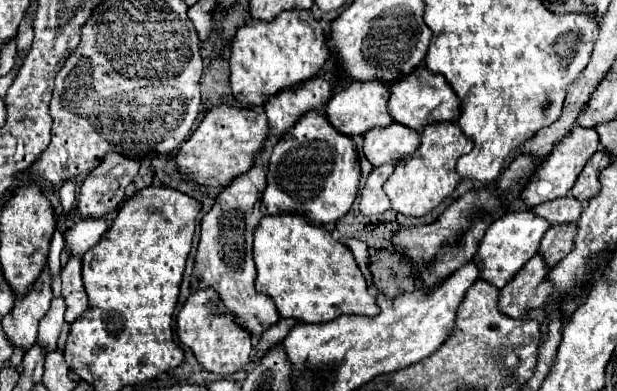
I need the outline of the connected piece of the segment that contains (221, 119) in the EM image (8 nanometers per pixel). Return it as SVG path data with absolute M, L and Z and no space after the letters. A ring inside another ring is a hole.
M228 104L212 106L200 126L192 132L192 136L182 142L176 166L178 170L188 176L190 180L204 184L204 186L226 186L232 178L250 170L254 156L262 148L262 142L268 134L266 114L260 106L250 108L236 108Z

